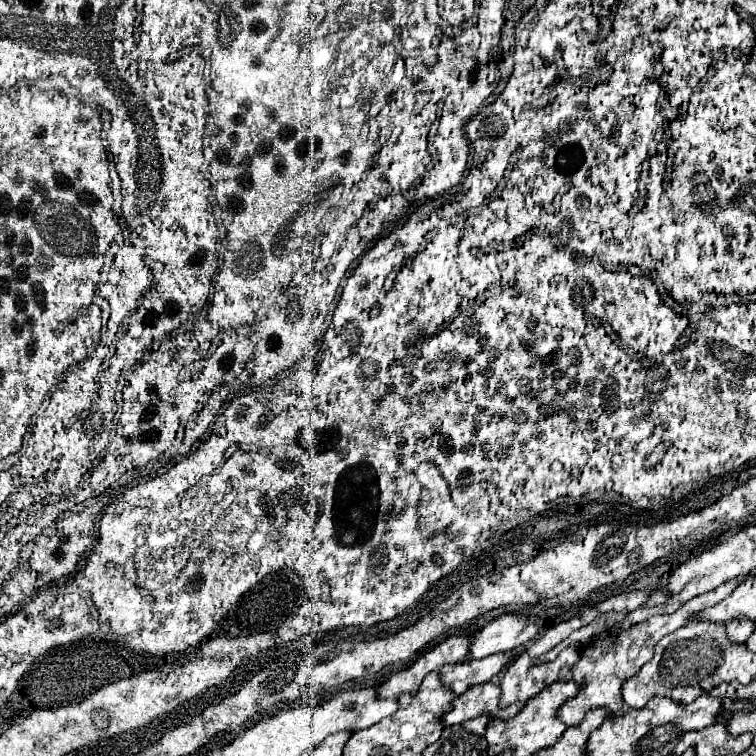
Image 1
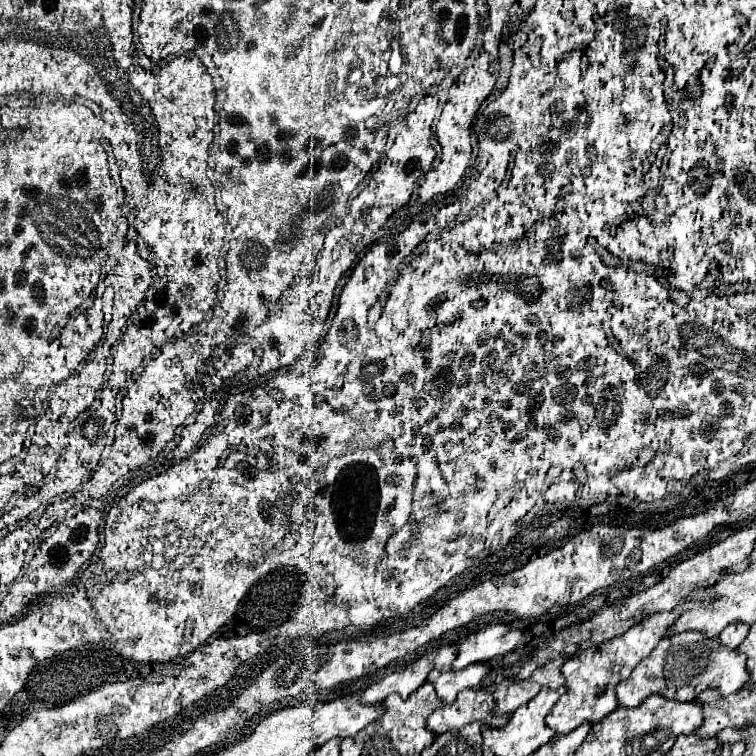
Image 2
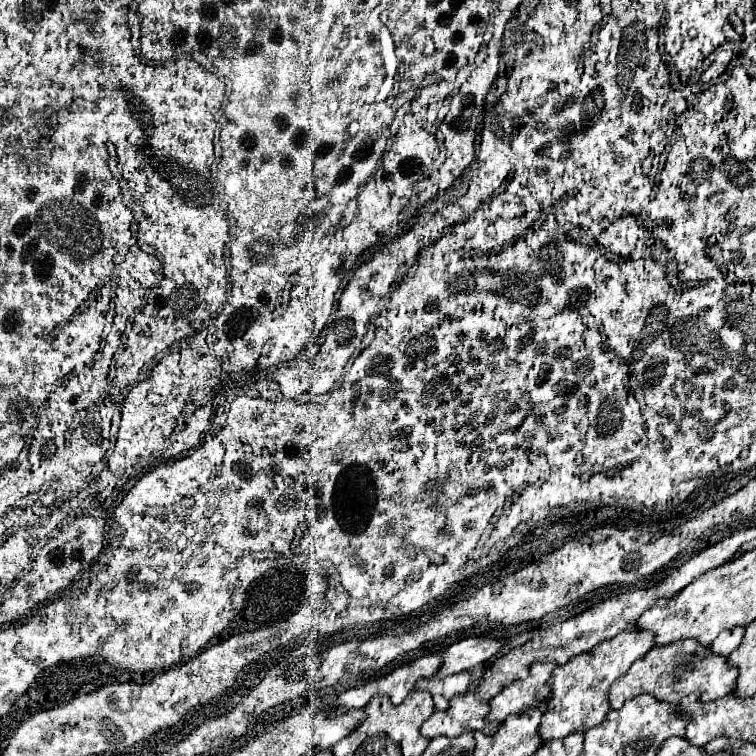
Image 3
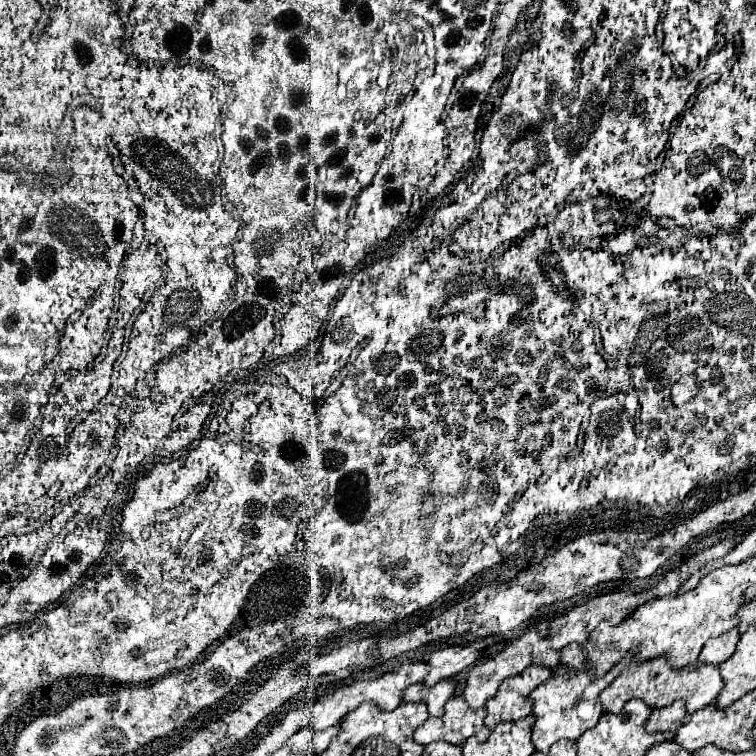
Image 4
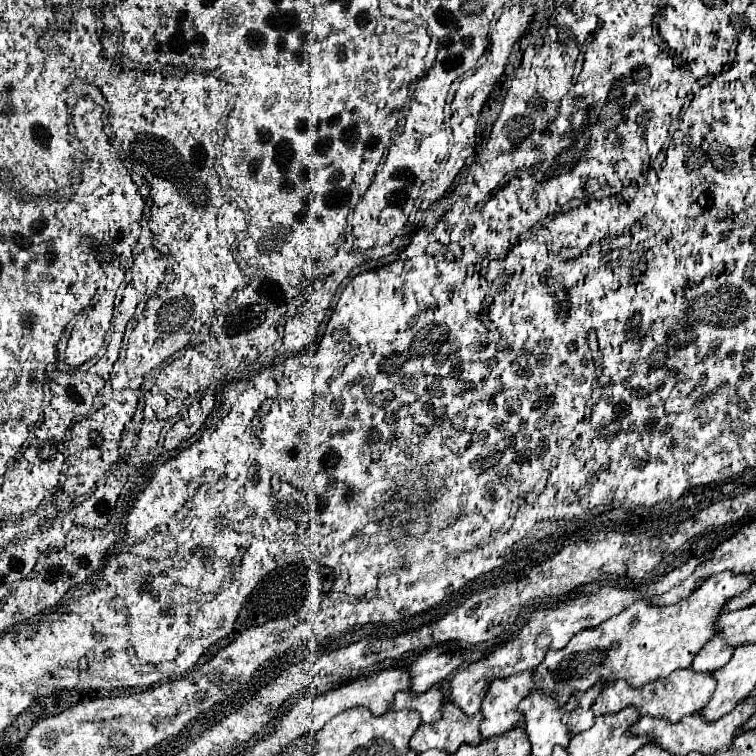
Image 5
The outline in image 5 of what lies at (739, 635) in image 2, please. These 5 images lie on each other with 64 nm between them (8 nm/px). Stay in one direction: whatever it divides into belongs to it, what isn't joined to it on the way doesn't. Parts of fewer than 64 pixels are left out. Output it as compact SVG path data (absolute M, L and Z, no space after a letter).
M710 640L694 658L692 662L692 670L694 672L716 672L722 666L728 664L730 656L732 656L732 648L728 648L726 644L720 644L720 640Z

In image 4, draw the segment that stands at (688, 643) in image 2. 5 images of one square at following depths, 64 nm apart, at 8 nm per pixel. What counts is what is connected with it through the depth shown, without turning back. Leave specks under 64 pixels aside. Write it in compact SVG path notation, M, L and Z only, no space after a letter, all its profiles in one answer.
M660 660L656 664L640 664L640 668L626 668L606 690L600 694L600 704L604 712L618 714L628 700L642 700L646 702L652 710L660 710L664 706L674 704L676 700L686 702L686 712L696 712L698 708L704 708L712 704L722 688L722 676L718 668L704 666L700 668L698 664L688 664L688 668L674 670L674 668L664 668Z

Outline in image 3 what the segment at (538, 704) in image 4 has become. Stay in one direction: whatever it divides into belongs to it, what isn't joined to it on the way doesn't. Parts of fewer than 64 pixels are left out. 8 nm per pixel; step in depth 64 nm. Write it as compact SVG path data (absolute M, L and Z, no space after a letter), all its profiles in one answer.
M620 632L618 636L600 642L590 652L570 658L564 666L556 666L552 678L546 682L550 696L538 728L542 744L548 744L550 740L558 740L574 732L586 732L588 728L600 724L606 712L610 710L608 686L618 676L626 674L632 662L642 658L650 648L652 648L650 632L640 632L640 636L632 636L632 632Z

